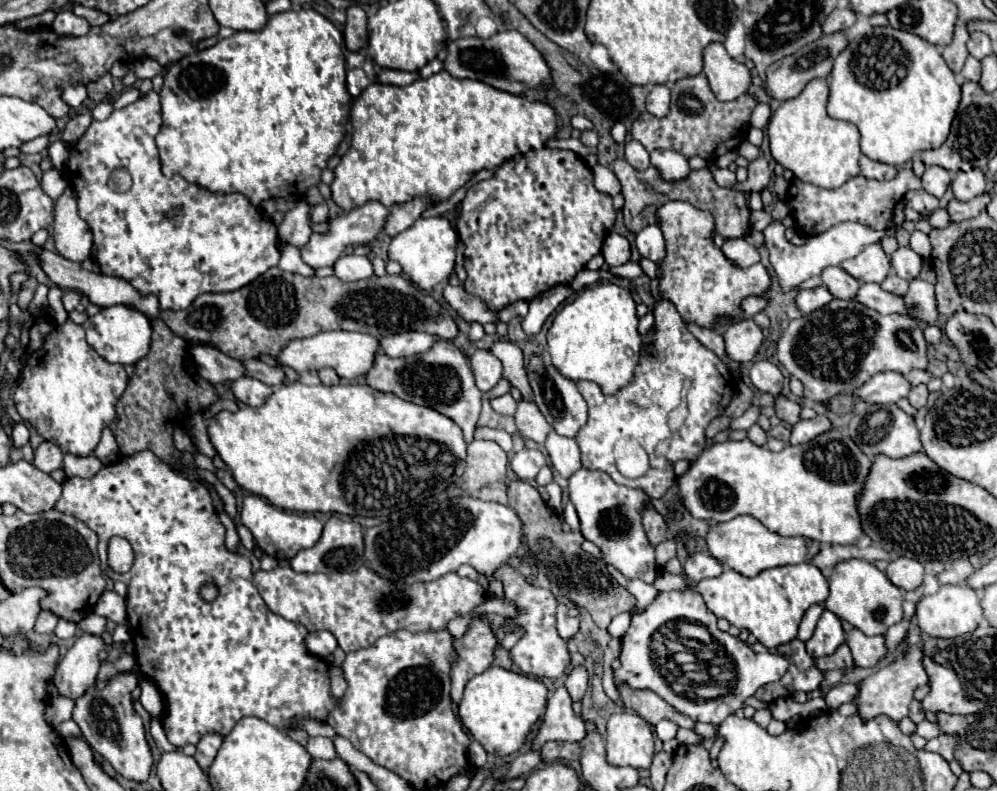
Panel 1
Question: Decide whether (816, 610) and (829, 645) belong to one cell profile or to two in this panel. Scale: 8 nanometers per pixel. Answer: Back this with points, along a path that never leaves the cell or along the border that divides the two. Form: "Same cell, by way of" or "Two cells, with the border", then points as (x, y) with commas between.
Two cells, with the border (805, 643), (814, 635), (816, 624), (818, 623), (818, 620), (820, 619), (820, 616), (822, 615), (822, 612), (824, 612), (825, 609)

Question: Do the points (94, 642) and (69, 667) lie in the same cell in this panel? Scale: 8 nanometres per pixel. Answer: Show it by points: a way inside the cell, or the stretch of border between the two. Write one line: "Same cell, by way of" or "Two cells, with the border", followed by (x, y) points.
Same cell, by way of (70, 663)

